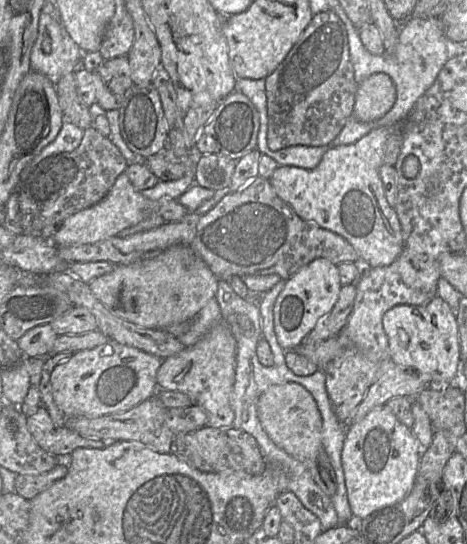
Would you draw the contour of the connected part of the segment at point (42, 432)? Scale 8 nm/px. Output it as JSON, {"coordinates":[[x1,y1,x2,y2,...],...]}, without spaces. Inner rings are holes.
{"coordinates":[[44,407,27,417,27,428,36,443,53,456,71,454,80,447,100,449,105,446,102,440,81,436,65,426,56,426]]}

